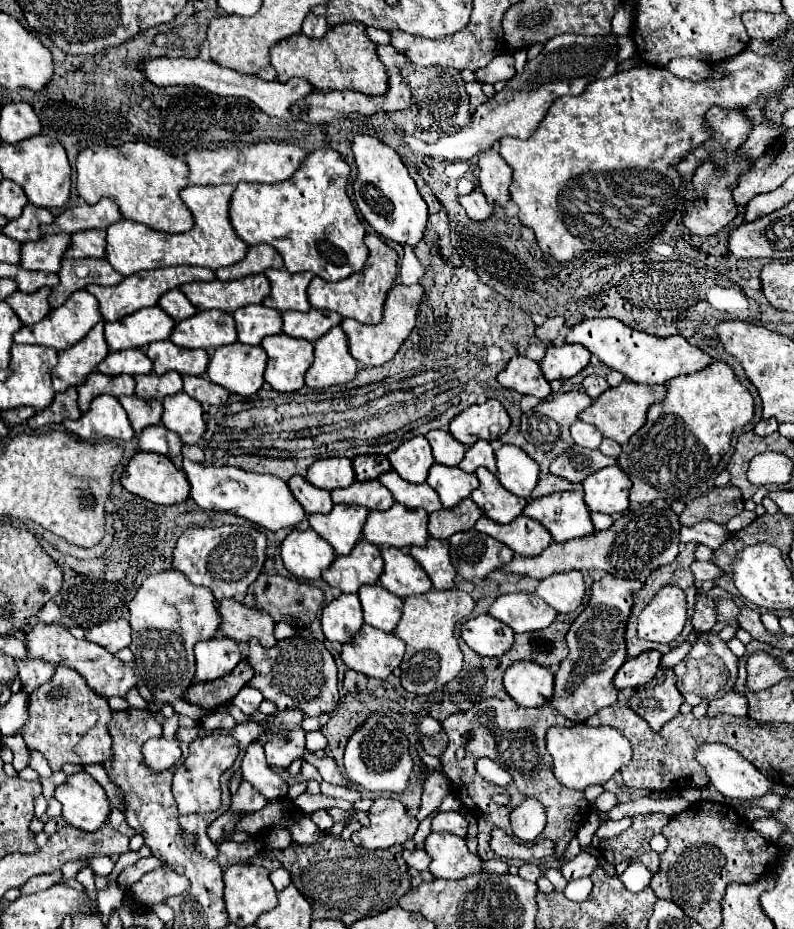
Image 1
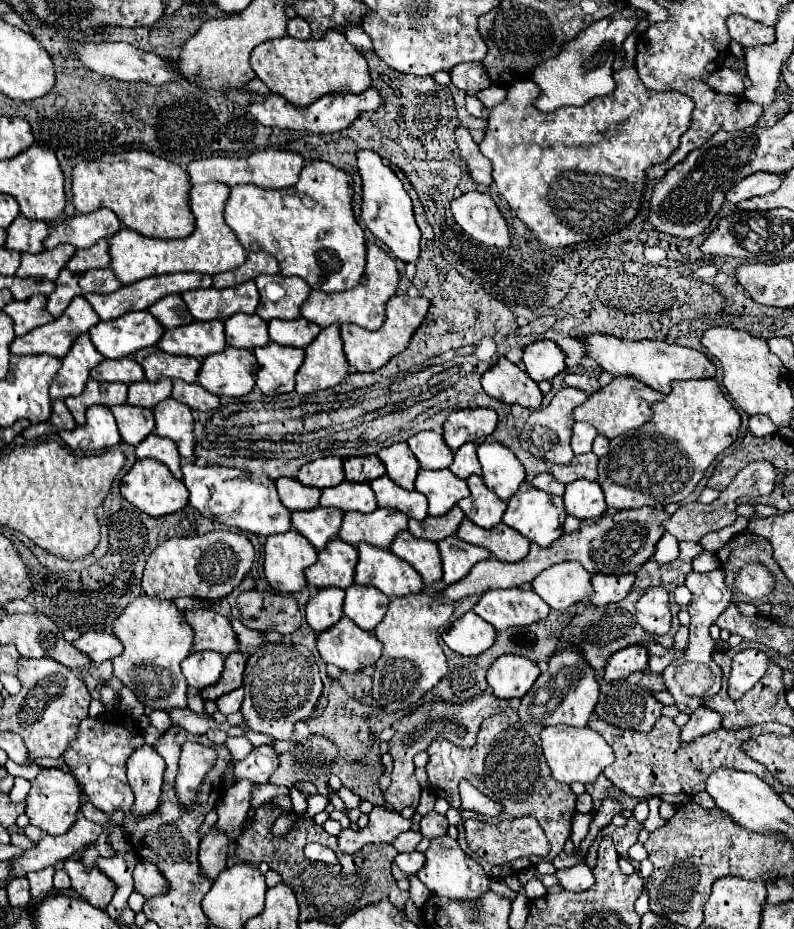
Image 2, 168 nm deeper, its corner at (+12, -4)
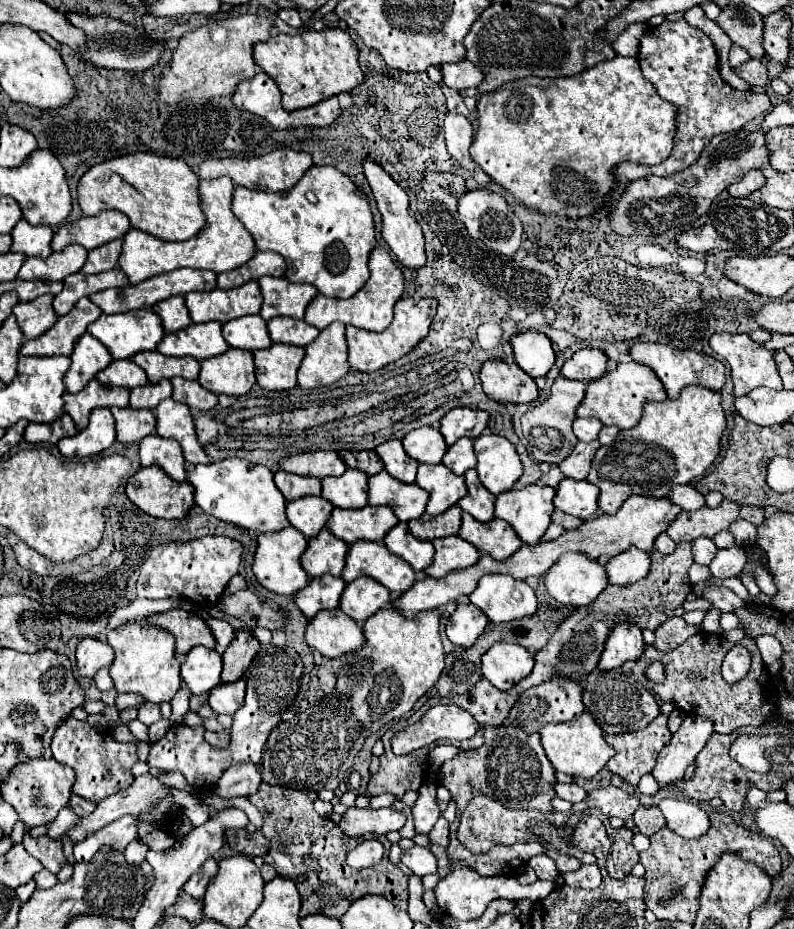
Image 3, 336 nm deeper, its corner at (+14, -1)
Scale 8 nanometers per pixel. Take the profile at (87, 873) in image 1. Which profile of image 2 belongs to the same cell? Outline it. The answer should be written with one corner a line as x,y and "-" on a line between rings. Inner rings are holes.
66,859
64,861
64,871
72,879
72,889
80,897
84,897
88,903
92,903
94,907
100,907
100,909
104,909
110,903
110,899
116,891
116,885
100,869
94,867
92,873
86,873
84,865
80,861

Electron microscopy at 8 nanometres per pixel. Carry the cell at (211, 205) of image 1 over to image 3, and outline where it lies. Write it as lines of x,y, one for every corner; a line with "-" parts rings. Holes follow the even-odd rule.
226,176
214,178
214,180
200,180
200,208
206,216
206,226
198,232
198,236
190,240
166,242
146,232
130,228
122,238
124,244
118,260
118,266
128,276
130,284
138,284
146,278
152,278
156,274
170,272
176,268
202,268
202,270
212,270
220,274
220,272
238,268
246,260
250,260
256,252
254,238
230,210
232,192
234,192
234,184

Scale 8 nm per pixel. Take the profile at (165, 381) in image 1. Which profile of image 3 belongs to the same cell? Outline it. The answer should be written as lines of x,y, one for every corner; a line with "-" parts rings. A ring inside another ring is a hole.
160,380
158,384
144,384
130,390
130,406
132,408
156,408
164,398
172,396
170,380

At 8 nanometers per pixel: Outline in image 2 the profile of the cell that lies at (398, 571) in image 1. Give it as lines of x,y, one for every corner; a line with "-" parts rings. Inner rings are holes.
358,543
358,565
354,581
360,585
374,585
390,599
406,597
422,591
422,581
416,569
406,561
400,561
388,549
378,549
368,543

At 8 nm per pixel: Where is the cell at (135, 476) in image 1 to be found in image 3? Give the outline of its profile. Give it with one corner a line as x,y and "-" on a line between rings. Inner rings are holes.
156,464
142,466
126,484
126,496
146,514
156,518
184,518
194,504
194,488
172,480

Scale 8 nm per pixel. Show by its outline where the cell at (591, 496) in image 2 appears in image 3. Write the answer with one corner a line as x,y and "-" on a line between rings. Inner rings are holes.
564,478
556,488
554,506
580,520
590,520
598,510
598,494
600,490
588,480

